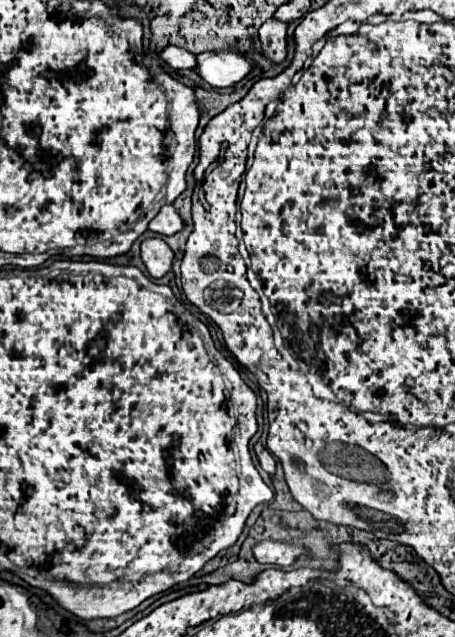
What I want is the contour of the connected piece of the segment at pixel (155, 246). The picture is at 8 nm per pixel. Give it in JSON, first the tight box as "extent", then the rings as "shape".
{"extent":[142,237,174,279],"shape":[[[154,237],[154,239],[146,239],[142,243],[142,261],[144,261],[150,277],[160,279],[172,269],[174,253],[160,237]]]}

